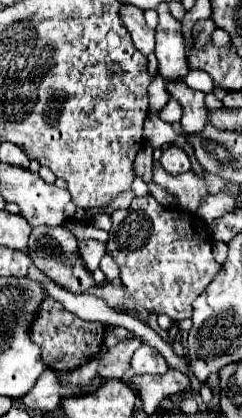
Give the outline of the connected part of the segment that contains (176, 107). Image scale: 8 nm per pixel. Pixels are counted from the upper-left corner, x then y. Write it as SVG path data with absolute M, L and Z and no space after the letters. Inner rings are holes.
M169 100L169 102L159 110L159 116L161 116L163 122L169 122L169 124L179 122L181 116L183 116L183 106L181 106L179 102L175 102L175 100Z

